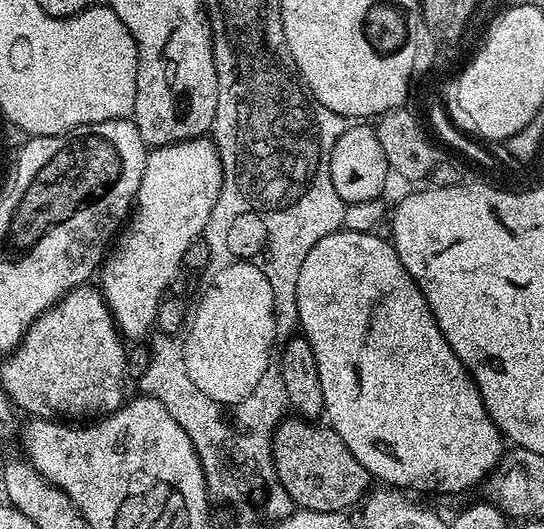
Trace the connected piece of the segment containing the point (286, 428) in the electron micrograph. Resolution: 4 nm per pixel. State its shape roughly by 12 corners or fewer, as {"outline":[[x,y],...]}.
{"outline":[[289,415],[273,436],[296,508],[347,511],[369,472],[328,424]]}

